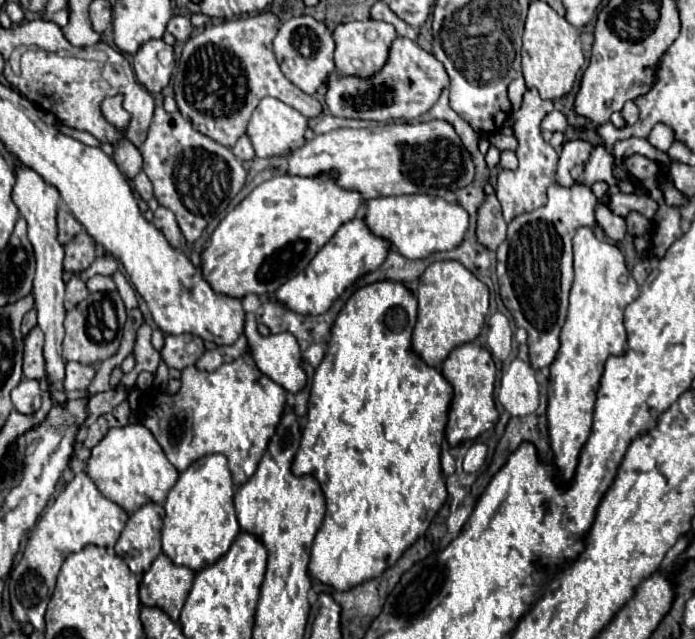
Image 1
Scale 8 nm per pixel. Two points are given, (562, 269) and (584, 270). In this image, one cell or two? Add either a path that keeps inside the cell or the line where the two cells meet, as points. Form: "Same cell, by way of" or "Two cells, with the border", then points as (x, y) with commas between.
Two cells, with the border (563, 324), (567, 315), (567, 308), (569, 307), (569, 292), (574, 280), (573, 236), (577, 232), (578, 227), (581, 226), (588, 226), (597, 230)

